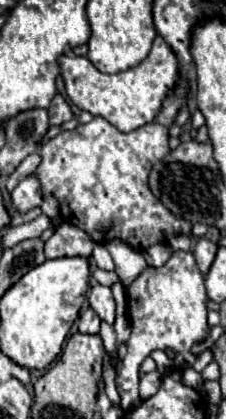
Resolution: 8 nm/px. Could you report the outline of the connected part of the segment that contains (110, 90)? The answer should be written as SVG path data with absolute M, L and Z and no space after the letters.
M161 36L155 38L149 56L141 64L125 72L103 74L85 56L71 56L71 54L61 56L59 64L63 70L65 88L67 88L67 96L71 98L71 102L77 104L81 110L91 112L93 116L105 118L121 132L131 132L151 122L161 112L163 100L169 96L169 92L177 86L181 78L179 60Z

